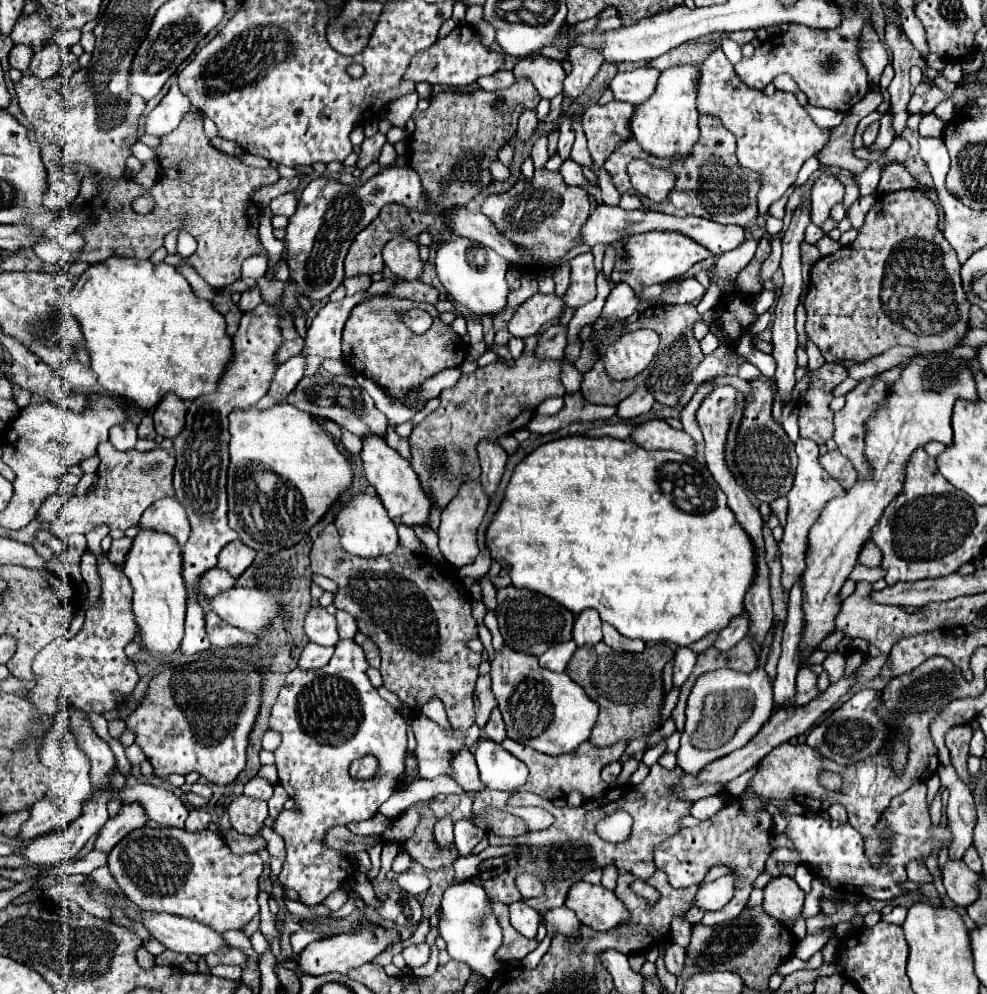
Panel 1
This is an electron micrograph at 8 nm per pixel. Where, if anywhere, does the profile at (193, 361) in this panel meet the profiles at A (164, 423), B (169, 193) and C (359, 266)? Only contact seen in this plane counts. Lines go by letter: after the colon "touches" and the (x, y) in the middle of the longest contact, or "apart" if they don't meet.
A: touches (165, 395)
B: touches (120, 255)
C: apart

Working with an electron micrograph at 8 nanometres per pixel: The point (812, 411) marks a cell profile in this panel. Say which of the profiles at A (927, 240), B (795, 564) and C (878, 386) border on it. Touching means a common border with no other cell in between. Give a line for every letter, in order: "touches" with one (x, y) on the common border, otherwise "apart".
A: touches (836, 363)
B: touches (811, 441)
C: touches (833, 425)

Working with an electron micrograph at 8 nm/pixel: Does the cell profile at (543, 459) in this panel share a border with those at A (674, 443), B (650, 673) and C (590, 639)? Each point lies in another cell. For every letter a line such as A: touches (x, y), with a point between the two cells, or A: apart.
A: touches (660, 449)
B: touches (662, 642)
C: touches (593, 609)

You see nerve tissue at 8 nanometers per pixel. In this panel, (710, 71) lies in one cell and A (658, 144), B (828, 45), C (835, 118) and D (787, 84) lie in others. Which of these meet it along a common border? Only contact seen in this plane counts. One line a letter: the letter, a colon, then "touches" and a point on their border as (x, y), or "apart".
A: touches (696, 91)
B: touches (743, 81)
C: touches (814, 121)
D: touches (784, 90)

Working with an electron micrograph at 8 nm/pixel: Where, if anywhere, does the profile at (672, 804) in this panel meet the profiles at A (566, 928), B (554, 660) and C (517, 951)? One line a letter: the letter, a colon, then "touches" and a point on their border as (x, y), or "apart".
A: touches (552, 909)
B: apart
C: touches (501, 901)

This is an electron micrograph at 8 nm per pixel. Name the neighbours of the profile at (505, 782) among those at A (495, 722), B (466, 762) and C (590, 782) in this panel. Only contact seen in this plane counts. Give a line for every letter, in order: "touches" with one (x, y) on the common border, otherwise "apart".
A: touches (494, 741)
B: touches (478, 771)
C: touches (520, 760)

